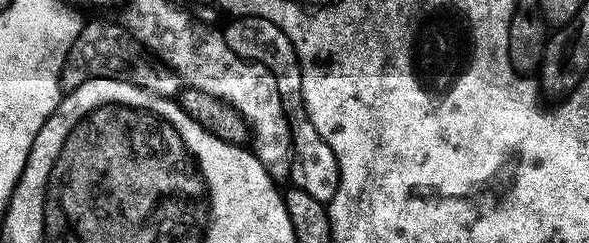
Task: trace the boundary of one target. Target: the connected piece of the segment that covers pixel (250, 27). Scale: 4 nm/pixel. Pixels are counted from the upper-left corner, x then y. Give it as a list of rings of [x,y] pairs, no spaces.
[[[233,17],[230,22],[230,25],[224,26],[223,29],[227,47],[231,47],[231,51],[235,51],[235,55],[239,55],[244,61],[253,61],[256,65],[267,67],[267,71],[271,71],[271,75],[275,75],[277,80],[285,118],[289,120],[292,184],[296,188],[307,191],[307,195],[312,195],[314,199],[319,199],[326,203],[332,201],[335,191],[339,187],[339,163],[335,159],[335,151],[331,151],[331,147],[327,147],[327,143],[323,143],[319,131],[315,131],[315,123],[311,123],[311,119],[307,115],[307,107],[303,99],[303,87],[301,86],[301,65],[297,61],[297,52],[293,50],[292,43],[287,39],[287,35],[283,35],[281,29],[277,29],[267,19]]]

